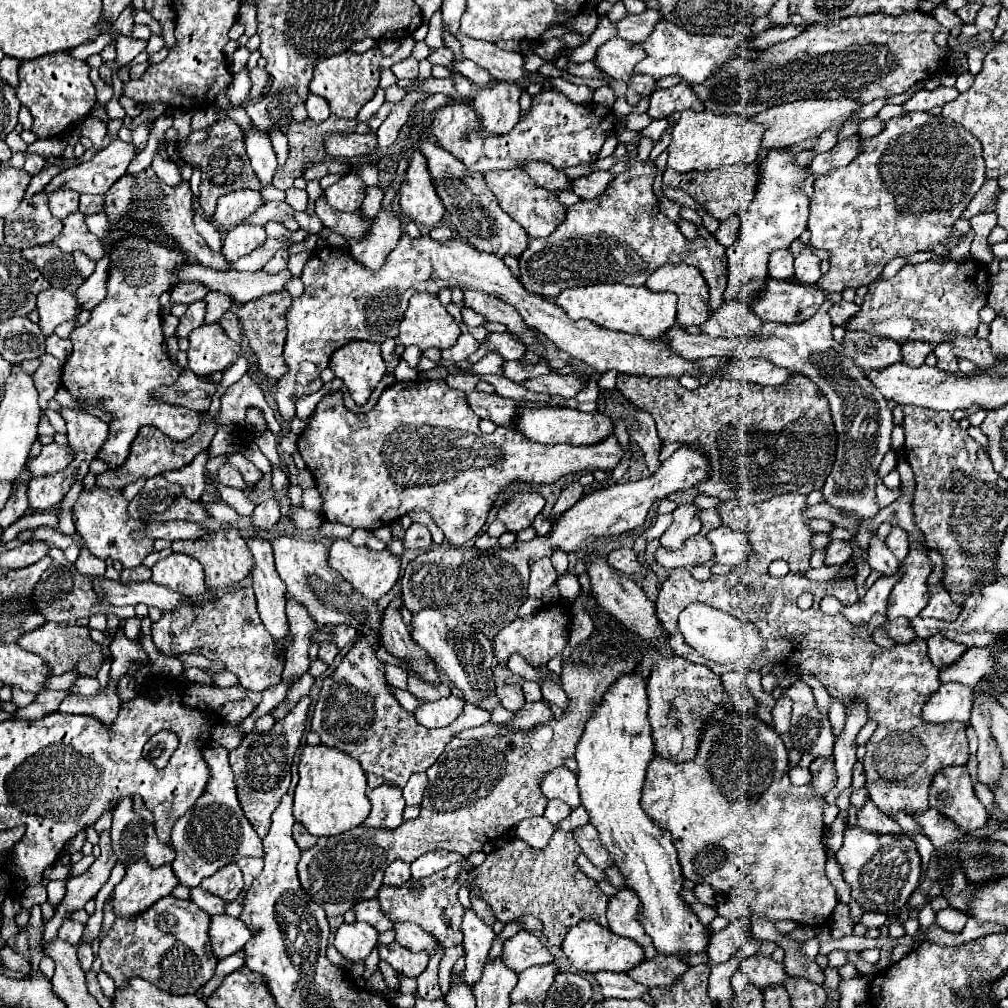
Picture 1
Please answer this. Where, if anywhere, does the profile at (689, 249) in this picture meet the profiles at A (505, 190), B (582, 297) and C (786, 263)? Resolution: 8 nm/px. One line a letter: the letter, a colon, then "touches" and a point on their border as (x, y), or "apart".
A: touches (553, 231)
B: touches (598, 283)
C: apart

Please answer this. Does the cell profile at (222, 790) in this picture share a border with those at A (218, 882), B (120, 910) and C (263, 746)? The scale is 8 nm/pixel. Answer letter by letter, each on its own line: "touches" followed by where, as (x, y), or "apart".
A: touches (216, 871)
B: touches (174, 874)
C: touches (238, 798)

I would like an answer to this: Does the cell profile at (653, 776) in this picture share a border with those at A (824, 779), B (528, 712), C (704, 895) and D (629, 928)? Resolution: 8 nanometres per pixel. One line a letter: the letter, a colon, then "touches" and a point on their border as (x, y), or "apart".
A: touches (815, 791)
B: apart
C: touches (708, 884)
D: apart

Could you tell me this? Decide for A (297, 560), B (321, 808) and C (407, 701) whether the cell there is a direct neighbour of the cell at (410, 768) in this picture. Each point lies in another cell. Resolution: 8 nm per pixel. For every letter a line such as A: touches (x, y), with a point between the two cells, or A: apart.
A: touches (370, 632)
B: touches (347, 754)
C: touches (398, 702)

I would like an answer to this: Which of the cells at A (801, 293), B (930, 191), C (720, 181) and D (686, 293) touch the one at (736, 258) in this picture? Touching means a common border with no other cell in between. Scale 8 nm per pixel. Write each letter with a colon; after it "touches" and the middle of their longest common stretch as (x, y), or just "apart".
A: touches (758, 292)
B: touches (808, 213)
C: touches (753, 191)
D: apart

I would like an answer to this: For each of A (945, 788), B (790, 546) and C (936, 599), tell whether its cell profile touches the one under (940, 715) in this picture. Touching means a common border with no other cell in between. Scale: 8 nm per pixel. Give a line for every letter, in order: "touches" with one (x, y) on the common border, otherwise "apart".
A: apart
B: touches (938, 722)
C: apart

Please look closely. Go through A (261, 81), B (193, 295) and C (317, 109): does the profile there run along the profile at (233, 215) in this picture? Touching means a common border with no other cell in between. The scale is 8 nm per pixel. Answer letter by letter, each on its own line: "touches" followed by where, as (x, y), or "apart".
A: apart
B: apart
C: apart

